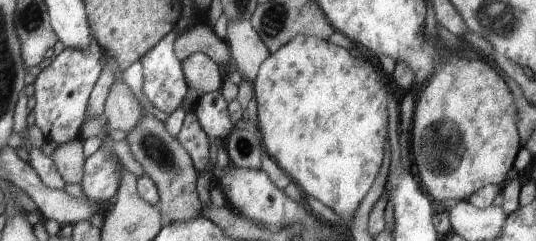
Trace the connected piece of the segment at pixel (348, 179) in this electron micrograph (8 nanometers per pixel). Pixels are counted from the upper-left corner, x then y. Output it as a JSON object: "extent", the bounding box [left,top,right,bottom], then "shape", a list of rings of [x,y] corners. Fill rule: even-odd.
{"extent":[251,34,388,224],"shape":[[[297,34],[293,39],[282,45],[278,50],[269,53],[268,58],[265,58],[259,66],[257,75],[251,82],[252,90],[254,93],[254,100],[257,104],[256,122],[255,126],[260,131],[262,136],[262,144],[267,155],[274,160],[274,162],[284,171],[291,176],[303,196],[314,197],[318,202],[331,208],[341,219],[344,224],[352,222],[354,216],[354,208],[360,204],[360,200],[364,198],[364,194],[368,192],[380,162],[384,158],[384,144],[386,144],[386,122],[388,122],[388,112],[386,112],[386,90],[382,80],[378,78],[378,74],[372,70],[370,63],[366,64],[360,58],[350,56],[348,50],[338,48],[334,44],[313,37],[312,35]]]}

